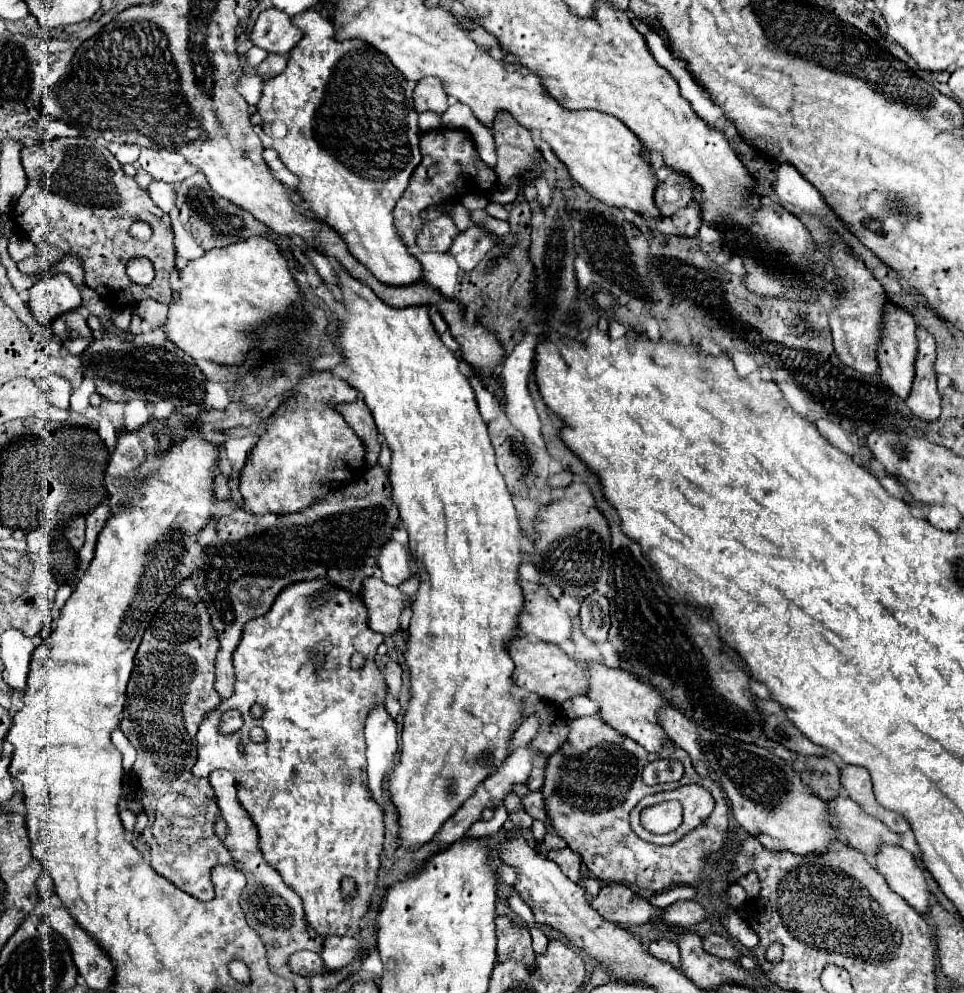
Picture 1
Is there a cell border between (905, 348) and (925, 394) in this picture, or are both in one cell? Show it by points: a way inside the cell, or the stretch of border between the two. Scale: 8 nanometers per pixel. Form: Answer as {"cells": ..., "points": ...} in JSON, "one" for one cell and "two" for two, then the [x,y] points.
{"cells":"two","points":[[906,402],[906,399],[908,399],[908,397],[910,396],[915,377],[915,362],[918,352],[916,335],[917,328]]}

